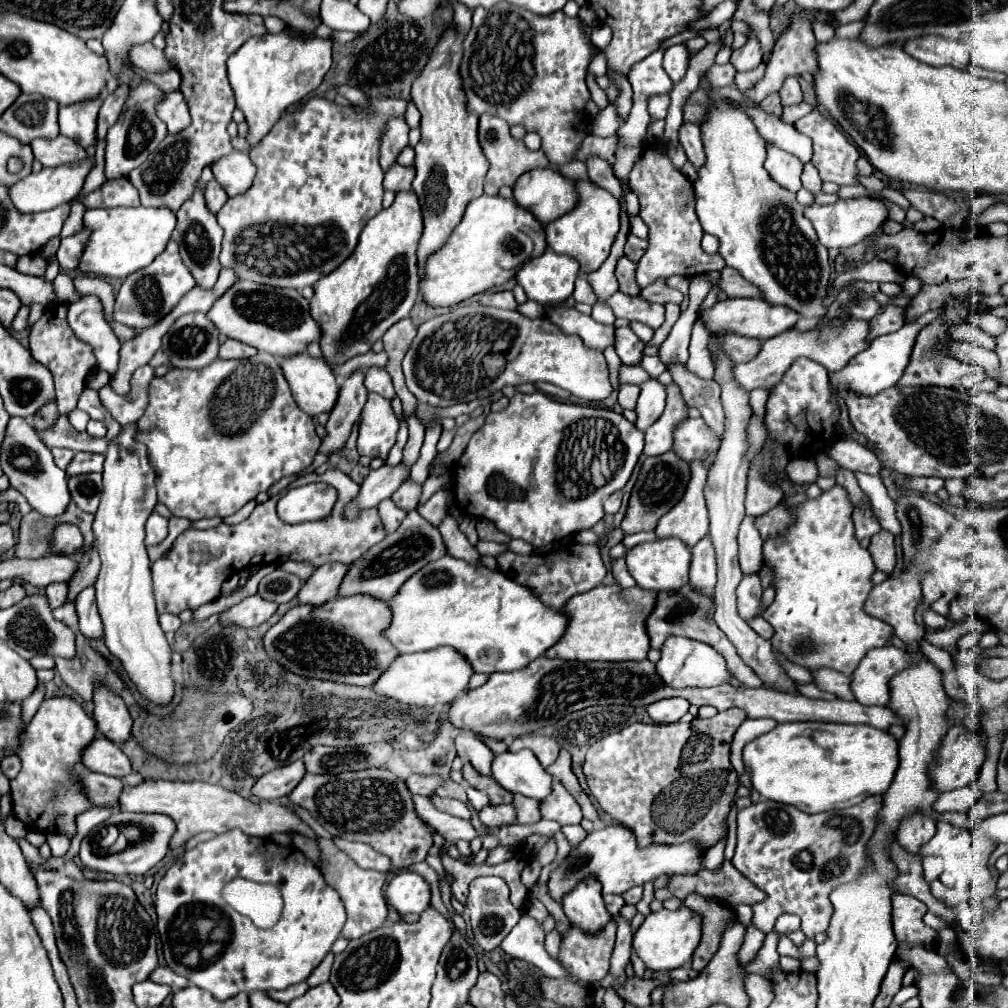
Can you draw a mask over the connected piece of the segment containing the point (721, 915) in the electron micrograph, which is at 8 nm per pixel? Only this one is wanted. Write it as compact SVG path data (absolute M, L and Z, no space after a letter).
M692 893L684 899L684 905L690 911L696 911L696 915L700 915L702 919L702 937L700 937L700 945L696 947L694 955L692 955L692 967L696 971L702 971L706 967L706 963L710 961L710 957L716 953L716 947L720 943L720 931L724 921L734 919L734 911L718 905L718 903L710 903L704 897Z

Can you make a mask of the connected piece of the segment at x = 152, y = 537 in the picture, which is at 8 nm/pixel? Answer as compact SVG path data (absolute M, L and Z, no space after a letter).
M154 511L146 521L146 547L162 543L166 535L168 535L168 519Z

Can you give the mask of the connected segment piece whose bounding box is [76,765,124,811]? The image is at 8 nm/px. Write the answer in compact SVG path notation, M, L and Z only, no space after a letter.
M84 765L76 767L76 773L82 777L86 793L88 793L88 799L96 807L108 807L112 811L118 811L120 793L124 791L124 781L122 779L100 775L100 773L92 773Z

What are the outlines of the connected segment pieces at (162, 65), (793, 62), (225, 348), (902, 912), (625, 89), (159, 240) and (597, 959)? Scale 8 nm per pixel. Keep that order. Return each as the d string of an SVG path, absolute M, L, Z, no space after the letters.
M144 43L144 45L132 47L132 51L130 51L130 61L132 61L136 67L148 71L148 73L158 73L158 71L170 69L168 61L164 59L164 53L158 51L152 43Z
M804 19L792 21L792 25L788 27L788 31L784 31L782 37L778 39L778 43L774 45L772 59L770 59L770 63L768 63L768 67L766 67L764 79L758 81L752 89L744 91L744 97L750 99L752 103L762 103L764 97L768 97L772 91L778 91L778 89L780 89L784 77L799 76L809 72L809 70L812 75L816 75L816 71L820 71L820 67L816 65L814 47L816 47L816 39L814 39L814 33L812 33L812 25L810 25L808 21L804 21Z
M226 339L220 345L220 359L242 359L242 357L252 357L252 355L256 355L256 349L236 339Z
M894 895L892 899L892 925L894 935L902 947L922 947L930 951L940 949L938 933L924 925L924 903L910 895Z
M616 75L614 83L620 87L620 95L618 95L618 99L616 99L616 107L618 107L620 117L626 119L628 113L630 113L630 107L632 107L632 87L630 87L628 79L624 79L624 77L620 77L620 75Z
M148 207L88 209L84 213L84 225L92 231L92 237L82 253L78 267L84 273L126 279L134 271L148 267L154 261L154 257L166 249L166 243L170 241L170 233L176 227L176 215L174 211L168 211L166 207L160 207L160 209L148 209Z
M614 921L594 939L584 935L580 929L570 927L568 935L562 941L558 961L566 967L570 975L574 975L582 983L600 981L608 975L610 955L614 951L616 925Z

